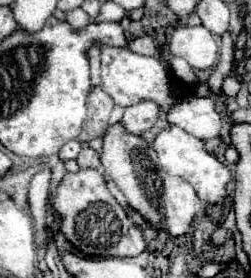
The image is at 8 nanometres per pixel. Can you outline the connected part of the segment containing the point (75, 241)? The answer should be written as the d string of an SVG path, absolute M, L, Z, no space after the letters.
M81 168L75 174L65 172L63 180L57 186L53 208L55 214L61 218L59 232L85 256L139 256L145 250L141 230L127 218L125 210L111 196L101 170Z

